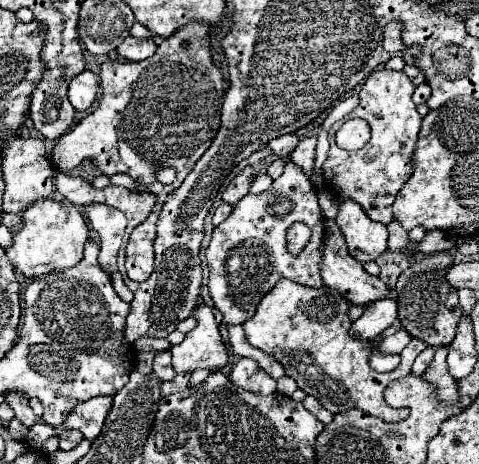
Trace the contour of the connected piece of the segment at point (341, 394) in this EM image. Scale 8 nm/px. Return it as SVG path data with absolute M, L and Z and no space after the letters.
M286 280L286 284L278 282L262 298L254 318L244 324L244 332L252 346L272 354L284 366L286 376L294 378L300 390L320 400L328 412L340 414L350 408L360 408L366 414L384 418L388 422L404 420L408 412L390 408L384 400L384 388L388 382L410 374L416 356L426 348L426 344L422 344L422 340L412 340L404 348L396 370L380 374L368 362L376 340L358 342L350 336L352 320L348 310L350 302L336 290L326 286L304 288Z

